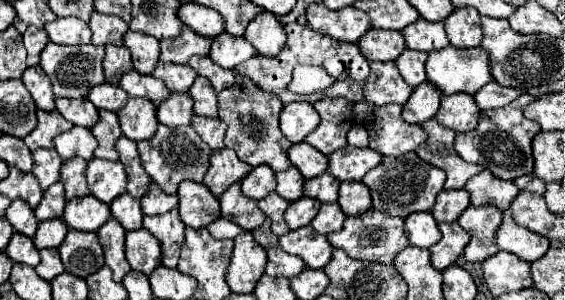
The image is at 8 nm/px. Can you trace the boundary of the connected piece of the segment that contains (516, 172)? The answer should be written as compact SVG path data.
M529 93L519 95L511 105L505 109L491 109L481 111L479 125L471 133L457 133L455 137L455 151L461 159L469 163L479 163L485 169L489 169L499 179L517 179L521 175L533 173L533 155L531 155L531 141L541 131L537 123L531 123L525 119L523 109L533 101Z

